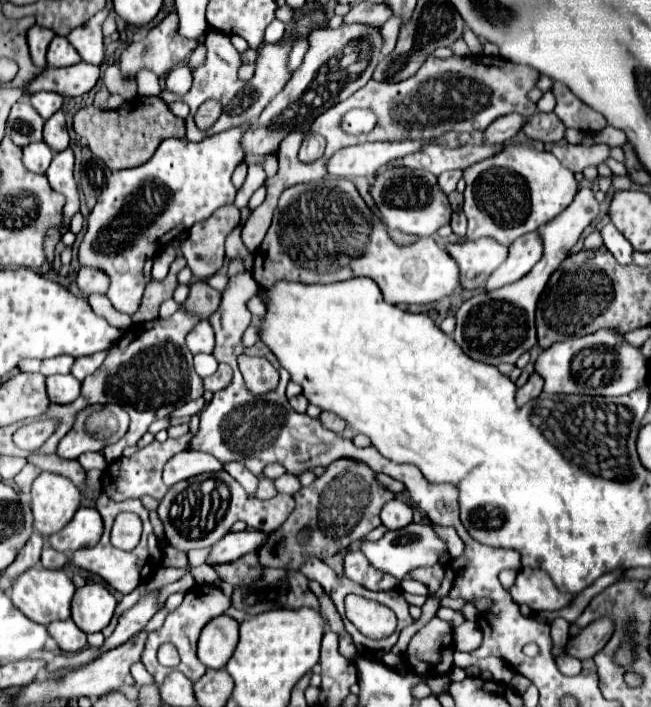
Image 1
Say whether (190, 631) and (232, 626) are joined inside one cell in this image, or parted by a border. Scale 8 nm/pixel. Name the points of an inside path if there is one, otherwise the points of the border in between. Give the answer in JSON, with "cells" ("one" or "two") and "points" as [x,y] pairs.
{"cells":"two","points":[[207,669],[197,656],[197,644],[204,627],[212,619],[218,617],[218,615],[225,614]]}

